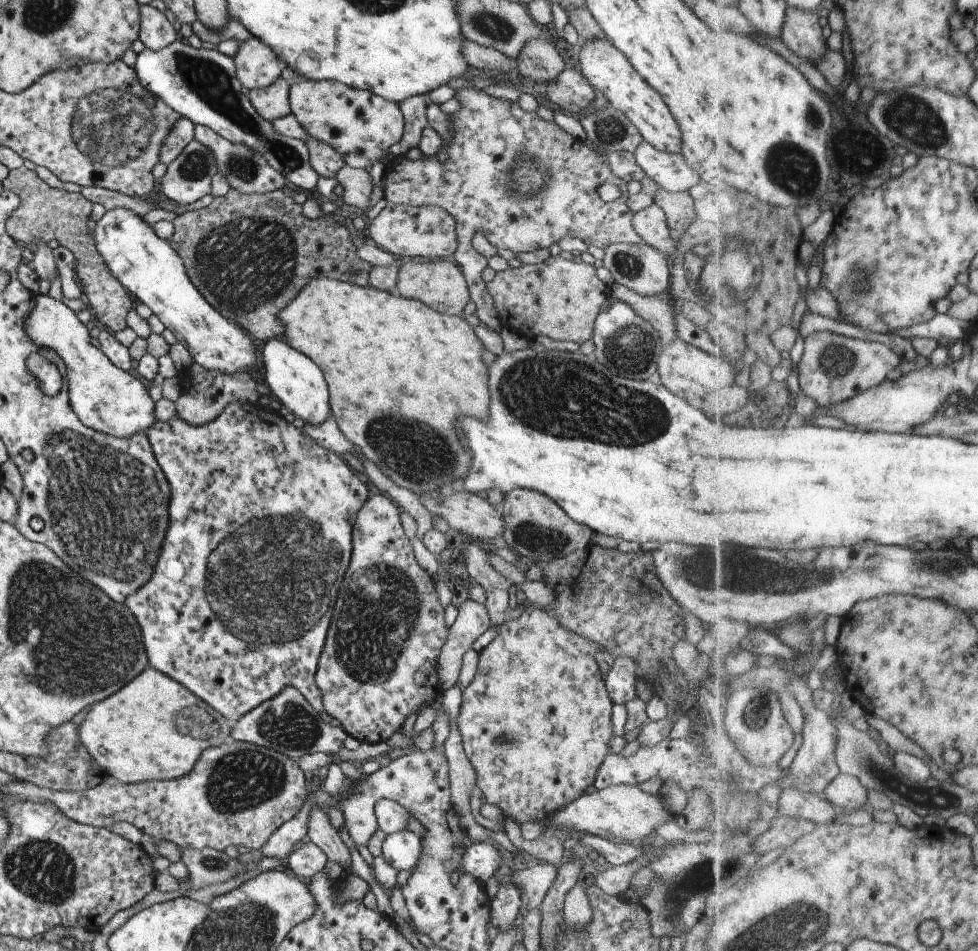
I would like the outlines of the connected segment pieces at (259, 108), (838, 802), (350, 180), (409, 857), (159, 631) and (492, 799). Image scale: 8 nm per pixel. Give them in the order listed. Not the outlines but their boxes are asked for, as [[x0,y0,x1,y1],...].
[[245,75,290,121],[825,773,869,811],[333,164,372,210],[381,829,421,870],[123,401,367,726],[457,604,614,825]]

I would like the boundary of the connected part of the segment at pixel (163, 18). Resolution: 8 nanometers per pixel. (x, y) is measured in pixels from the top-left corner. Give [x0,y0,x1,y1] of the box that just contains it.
[139,4,179,51]

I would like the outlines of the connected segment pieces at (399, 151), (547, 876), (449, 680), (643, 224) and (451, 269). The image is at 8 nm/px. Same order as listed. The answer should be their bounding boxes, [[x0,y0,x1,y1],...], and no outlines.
[[388,96,427,158],[511,861,557,911],[437,598,490,691],[631,202,679,258],[394,259,470,318]]

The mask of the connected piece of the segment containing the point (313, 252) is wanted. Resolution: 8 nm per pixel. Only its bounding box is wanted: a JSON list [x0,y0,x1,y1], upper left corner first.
[166,188,372,345]

